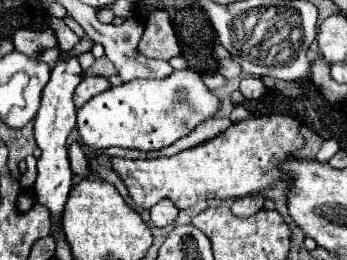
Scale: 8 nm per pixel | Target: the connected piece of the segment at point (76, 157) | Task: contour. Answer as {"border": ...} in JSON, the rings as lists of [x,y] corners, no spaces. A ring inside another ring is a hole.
{"border":[[[72,140],[70,144],[70,162],[72,162],[72,172],[78,174],[80,178],[88,176],[88,168],[86,168],[86,154],[82,150],[82,146],[78,144],[78,140]]]}

